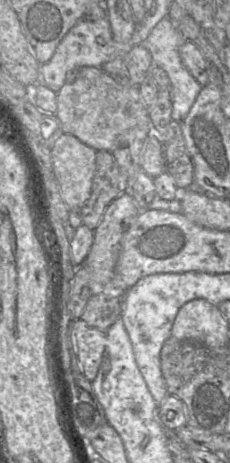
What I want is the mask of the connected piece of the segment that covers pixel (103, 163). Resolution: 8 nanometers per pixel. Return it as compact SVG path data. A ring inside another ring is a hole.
M97 151L90 197L75 210L82 217L83 224L95 230L108 205L121 194L129 193L129 179L110 151Z

